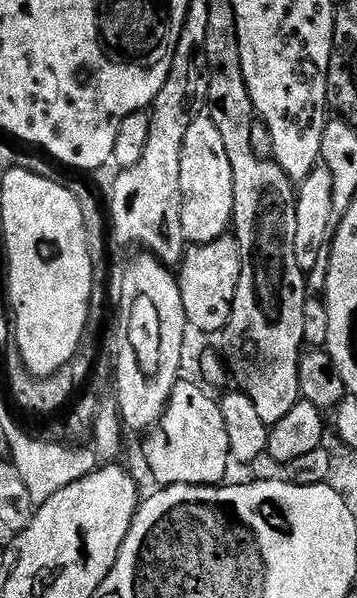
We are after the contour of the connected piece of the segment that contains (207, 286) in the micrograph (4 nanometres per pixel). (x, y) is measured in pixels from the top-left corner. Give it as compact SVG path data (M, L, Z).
M226 236L202 246L190 245L179 267L177 283L183 296L186 323L205 334L220 335L231 316L235 292L239 288L241 253L236 237Z

